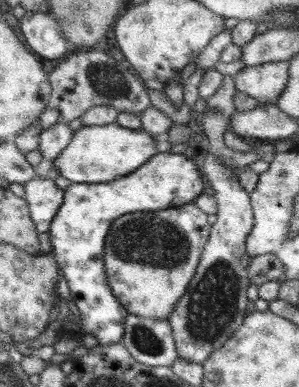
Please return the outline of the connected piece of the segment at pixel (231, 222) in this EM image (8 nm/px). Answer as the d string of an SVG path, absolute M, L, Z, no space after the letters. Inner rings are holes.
M209 151L201 160L202 175L205 182L211 184L217 201L217 221L211 226L195 275L168 317L178 357L197 365L203 365L209 355L233 335L251 309L247 297L250 285L247 265L251 257L246 252L245 241L254 224L250 193L239 184L239 173L235 168L227 166L217 154Z

